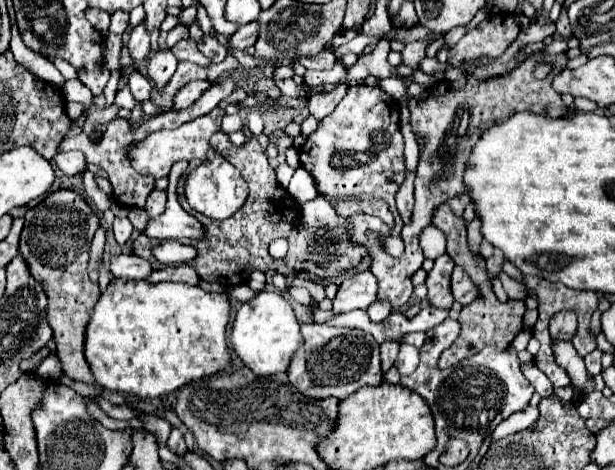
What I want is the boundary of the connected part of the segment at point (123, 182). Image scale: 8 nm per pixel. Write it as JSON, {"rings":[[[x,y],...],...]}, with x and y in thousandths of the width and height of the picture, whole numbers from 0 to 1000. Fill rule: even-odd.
{"rings":[[[369,151],[366,164],[372,164],[372,168],[363,168],[363,177],[350,177],[350,181],[346,181],[343,189],[337,189],[337,194],[330,198],[330,206],[327,206],[314,228],[307,228],[307,232],[298,232],[298,236],[291,236],[291,240],[265,240],[265,245],[259,245],[259,249],[246,249],[242,257],[229,262],[226,270],[213,270],[207,253],[190,249],[190,253],[184,253],[184,257],[177,257],[177,262],[171,266],[171,279],[167,279],[167,287],[164,287],[164,296],[161,296],[158,304],[141,304],[141,287],[128,283],[128,287],[109,287],[109,291],[93,309],[93,317],[96,317],[96,321],[122,321],[122,317],[125,317],[125,321],[135,321],[135,326],[138,326],[138,338],[141,338],[145,347],[154,347],[154,351],[161,351],[161,355],[171,364],[174,381],[177,381],[180,394],[184,394],[184,415],[187,415],[187,423],[190,423],[197,436],[236,440],[239,411],[249,406],[252,381],[223,368],[223,364],[210,351],[210,338],[207,338],[207,326],[203,326],[203,321],[207,321],[213,309],[220,309],[223,300],[233,300],[233,296],[236,296],[242,283],[249,283],[249,279],[275,274],[275,266],[291,270],[291,266],[298,266],[298,262],[304,262],[304,257],[314,257],[314,253],[320,253],[320,249],[337,245],[340,236],[346,236],[346,232],[356,223],[359,211],[369,211],[369,206],[382,194],[385,181],[382,181],[382,172],[379,172],[379,160],[385,160],[385,151]]]}

